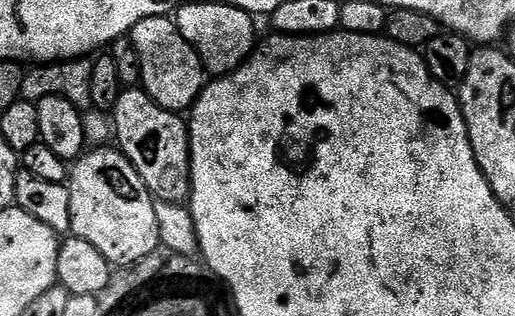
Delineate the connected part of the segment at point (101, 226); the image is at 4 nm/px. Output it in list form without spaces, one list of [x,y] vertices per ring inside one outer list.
[[[96,146],[85,151],[84,155],[71,165],[66,183],[70,190],[71,235],[90,242],[90,246],[94,246],[98,254],[102,254],[102,258],[106,258],[109,264],[116,268],[125,268],[134,262],[142,262],[146,254],[154,254],[154,250],[161,247],[156,213],[157,201],[142,182],[138,170],[134,170],[134,166],[123,152],[112,146]]]

